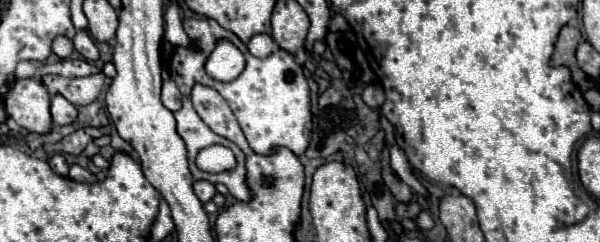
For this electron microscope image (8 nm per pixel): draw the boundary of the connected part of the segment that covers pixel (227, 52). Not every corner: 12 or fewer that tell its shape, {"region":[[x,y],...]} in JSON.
{"region":[[219,40],[205,72],[221,82],[235,80],[245,56],[229,40]]}

